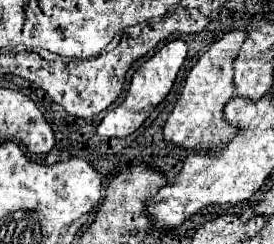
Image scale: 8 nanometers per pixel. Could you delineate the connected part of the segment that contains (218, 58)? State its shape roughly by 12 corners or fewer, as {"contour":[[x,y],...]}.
{"contour":[[230,31],[190,69],[164,141],[218,151],[234,135],[222,107],[244,31]]}

